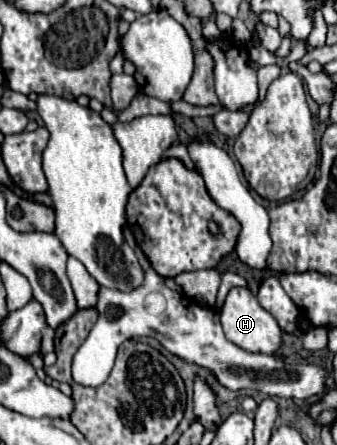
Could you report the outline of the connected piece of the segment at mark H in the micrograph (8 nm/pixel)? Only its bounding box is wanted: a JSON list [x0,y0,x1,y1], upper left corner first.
[220,287,282,355]

